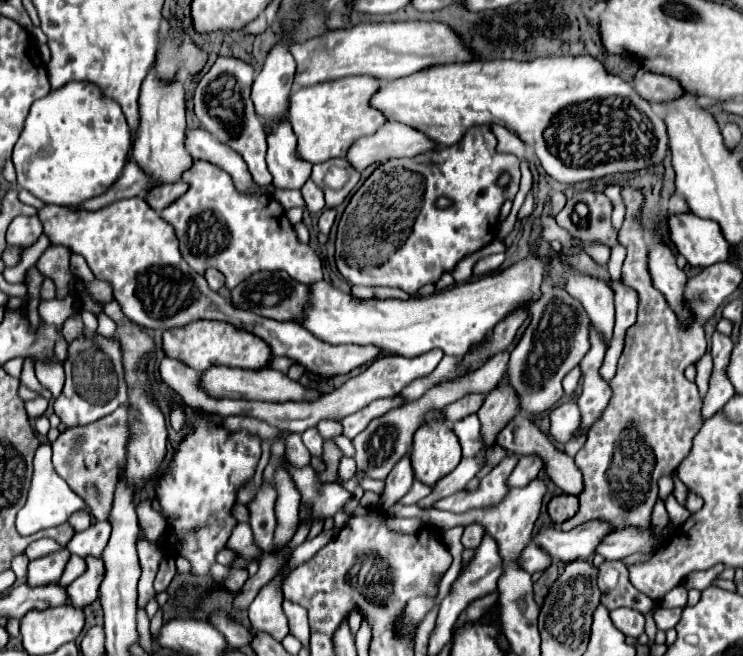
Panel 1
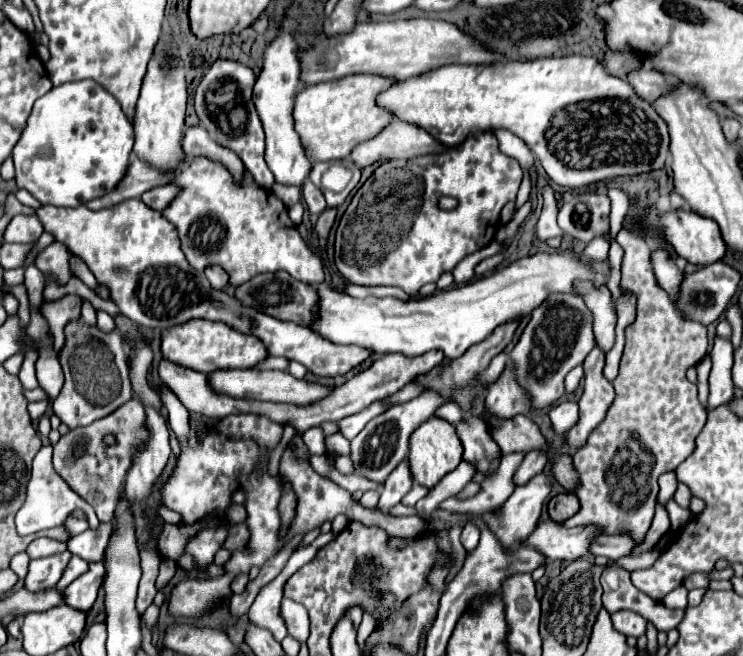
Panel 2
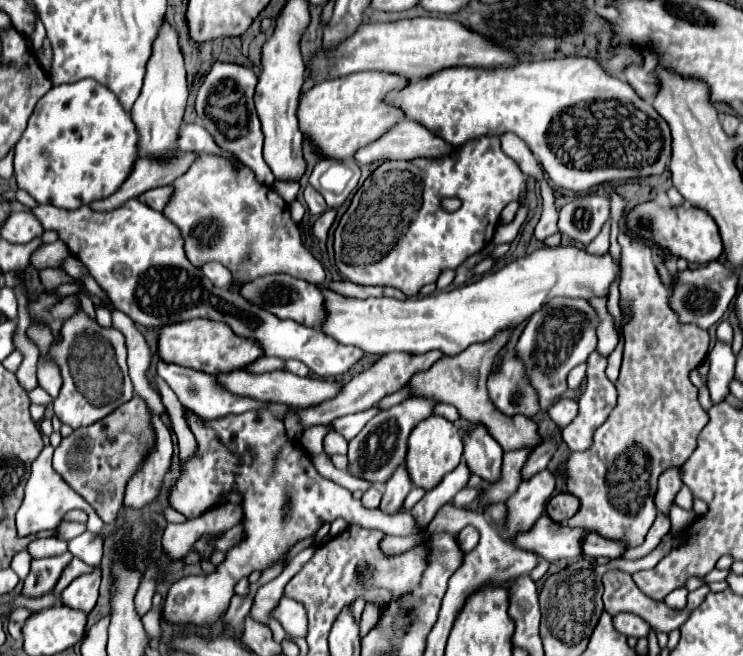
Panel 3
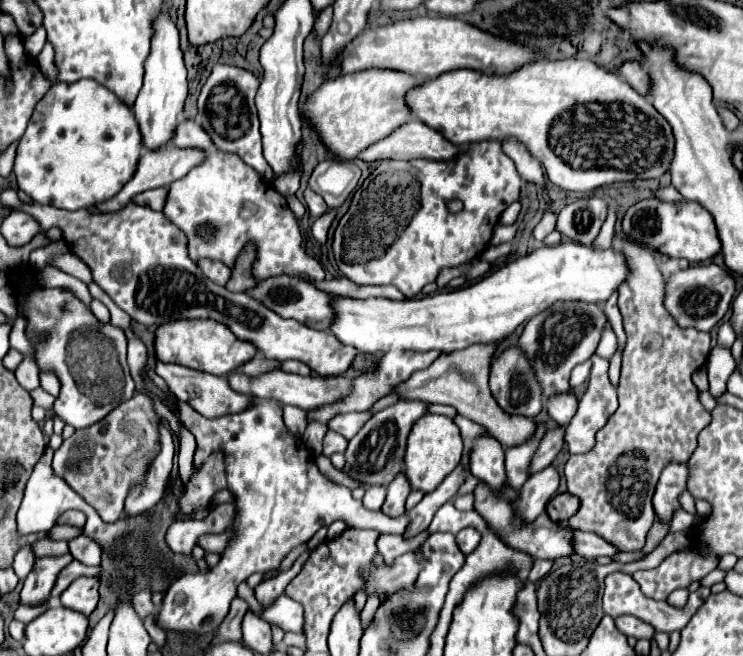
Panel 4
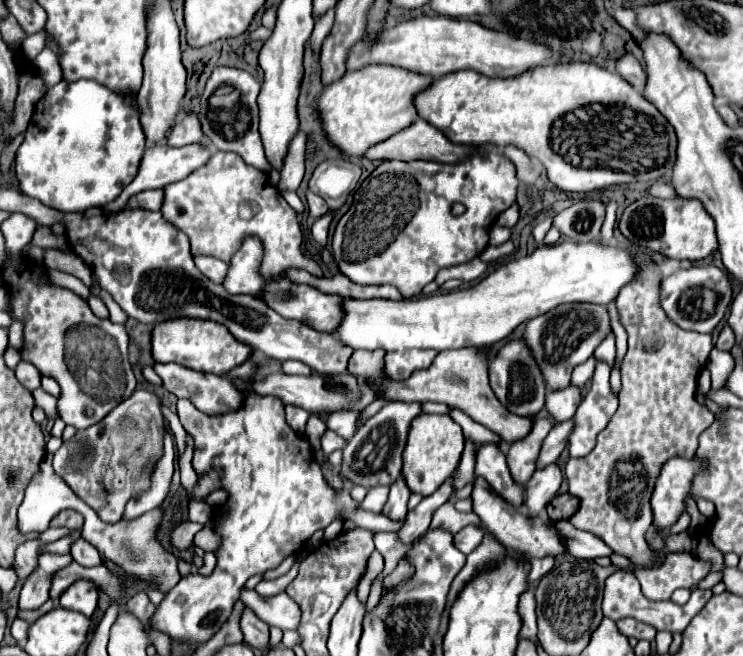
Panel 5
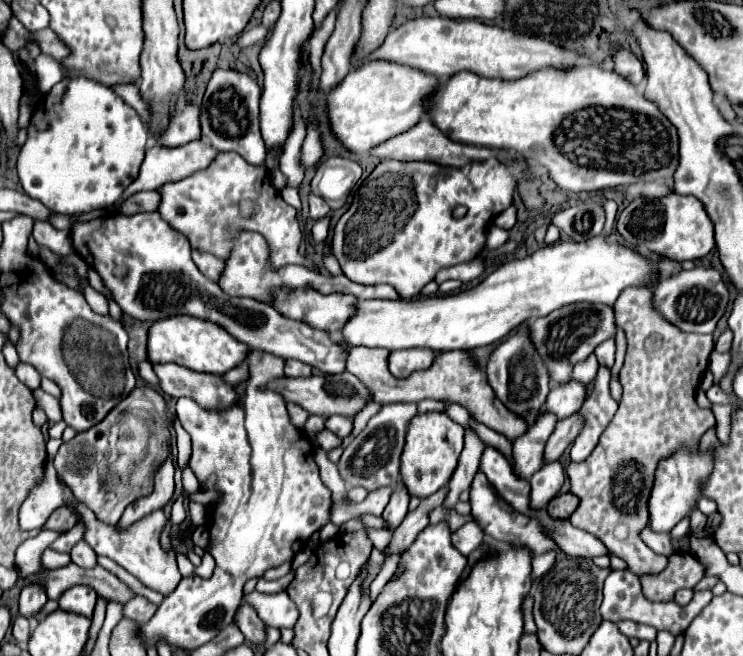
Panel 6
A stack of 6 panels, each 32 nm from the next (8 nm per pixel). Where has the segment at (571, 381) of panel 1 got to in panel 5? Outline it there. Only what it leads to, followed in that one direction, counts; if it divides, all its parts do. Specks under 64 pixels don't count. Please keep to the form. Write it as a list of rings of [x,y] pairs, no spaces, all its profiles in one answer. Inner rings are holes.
[[[594,358],[586,360],[584,364],[578,364],[572,372],[572,384],[574,386],[584,386],[592,378],[592,368],[594,368]]]

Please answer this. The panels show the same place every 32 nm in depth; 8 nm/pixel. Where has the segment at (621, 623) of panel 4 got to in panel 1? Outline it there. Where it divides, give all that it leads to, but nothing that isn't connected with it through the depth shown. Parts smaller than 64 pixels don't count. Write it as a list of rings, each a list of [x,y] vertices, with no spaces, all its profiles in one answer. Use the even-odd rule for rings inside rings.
[[[616,608],[614,610],[614,626],[624,634],[638,638],[644,632],[644,616],[632,608]]]

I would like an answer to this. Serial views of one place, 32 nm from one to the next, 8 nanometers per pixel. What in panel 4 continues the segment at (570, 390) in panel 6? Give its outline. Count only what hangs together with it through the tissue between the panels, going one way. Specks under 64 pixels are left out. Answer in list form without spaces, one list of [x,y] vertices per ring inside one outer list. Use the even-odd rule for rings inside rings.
[[[564,392],[562,396],[554,396],[552,400],[548,400],[548,414],[550,418],[558,424],[558,426],[566,426],[574,414],[576,414],[576,404],[578,404],[578,398],[570,392]]]

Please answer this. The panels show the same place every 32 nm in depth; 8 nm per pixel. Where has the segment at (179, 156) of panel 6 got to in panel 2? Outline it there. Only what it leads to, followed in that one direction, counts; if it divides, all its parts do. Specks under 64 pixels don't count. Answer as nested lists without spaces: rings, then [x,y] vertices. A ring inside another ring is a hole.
[[[132,156],[130,164],[126,168],[126,174],[118,182],[118,186],[114,190],[110,190],[106,196],[90,200],[86,204],[86,208],[102,210],[102,208],[108,208],[112,204],[118,204],[120,200],[138,198],[148,188],[154,188],[154,186],[160,186],[160,184],[168,184],[168,182],[170,180],[156,180],[156,172],[148,172],[148,168],[144,168],[144,164],[140,164],[140,160],[136,160],[136,156]]]

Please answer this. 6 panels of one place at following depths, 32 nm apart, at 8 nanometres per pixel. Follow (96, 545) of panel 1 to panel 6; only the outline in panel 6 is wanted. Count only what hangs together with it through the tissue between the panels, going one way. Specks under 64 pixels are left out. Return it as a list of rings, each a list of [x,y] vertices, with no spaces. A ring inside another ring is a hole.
[[[80,540],[80,542],[72,548],[70,556],[72,556],[72,562],[78,564],[80,568],[92,568],[92,566],[98,564],[98,556],[96,556],[96,552],[94,552],[84,540]]]

